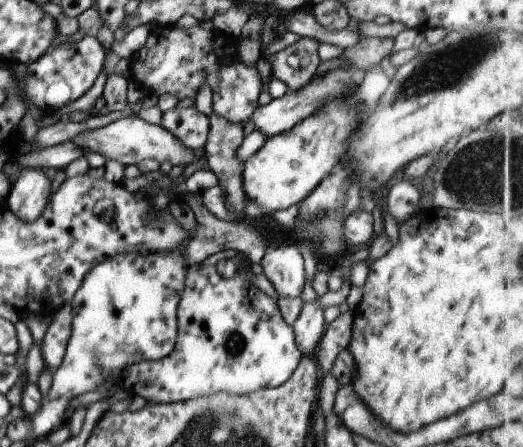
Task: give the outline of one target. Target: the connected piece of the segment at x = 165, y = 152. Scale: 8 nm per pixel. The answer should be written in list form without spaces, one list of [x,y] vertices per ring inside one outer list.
[[[121,117],[117,121],[106,125],[105,127],[84,131],[76,138],[74,142],[80,145],[85,152],[95,152],[105,156],[107,160],[114,159],[120,162],[120,164],[136,164],[140,160],[146,160],[146,158],[152,158],[156,162],[170,162],[173,166],[186,166],[196,162],[196,159],[200,156],[205,156],[205,152],[202,149],[193,149],[186,146],[175,134],[172,134],[166,127],[162,125],[154,125],[145,122],[139,117]]]

